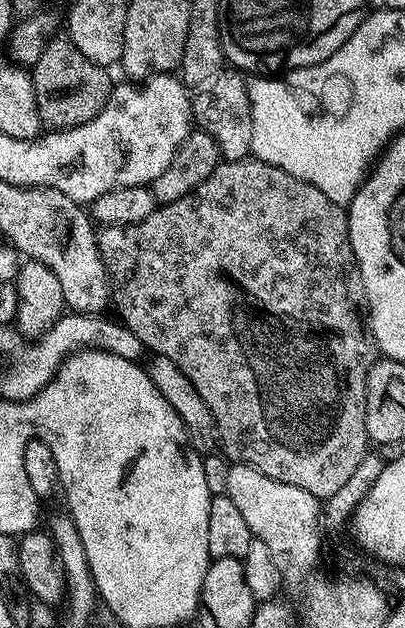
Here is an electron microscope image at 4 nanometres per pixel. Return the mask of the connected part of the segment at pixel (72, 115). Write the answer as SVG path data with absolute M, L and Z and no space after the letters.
M55 36L44 47L40 59L32 67L36 107L43 122L51 130L71 129L88 123L108 103L112 80L105 68L80 55L77 47L65 36Z

